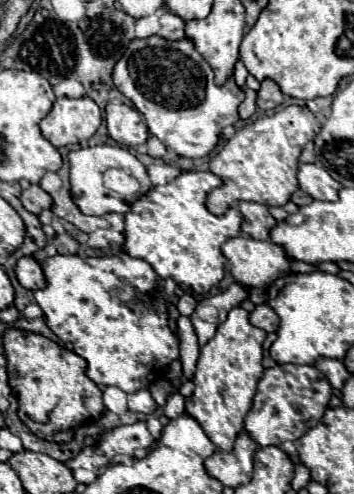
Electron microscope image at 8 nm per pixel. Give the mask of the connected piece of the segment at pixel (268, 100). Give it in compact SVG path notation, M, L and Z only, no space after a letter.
M271 79L261 81L261 89L257 91L257 107L263 111L271 111L283 103L283 93L279 91L277 83Z

